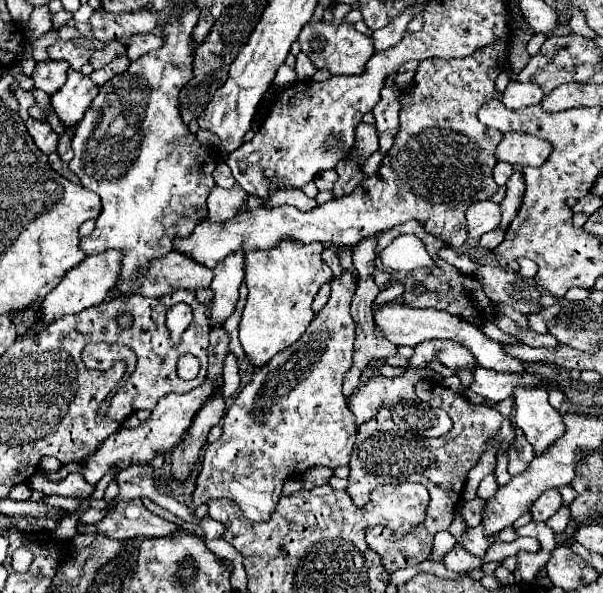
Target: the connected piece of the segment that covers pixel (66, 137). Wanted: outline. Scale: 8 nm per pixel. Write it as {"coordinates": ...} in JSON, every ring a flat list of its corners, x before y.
{"coordinates":[[63,133,59,137,59,147,57,147,57,153,59,157,63,159,63,163,69,163,73,159,73,149,71,149,71,135,69,133]]}

